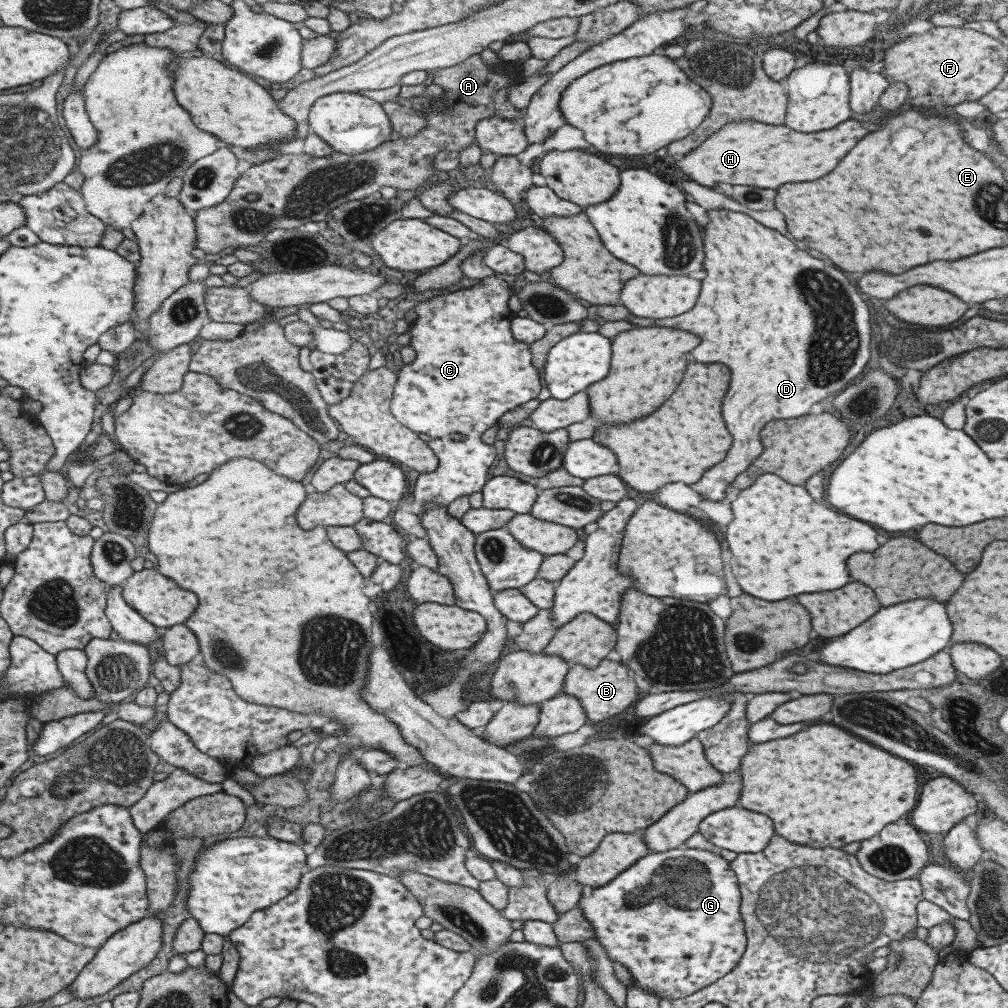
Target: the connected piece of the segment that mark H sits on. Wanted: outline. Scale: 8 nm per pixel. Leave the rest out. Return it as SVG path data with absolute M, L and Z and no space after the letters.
M741 120L725 124L695 150L676 161L672 160L671 167L676 167L701 186L731 184L775 188L785 182L805 182L827 174L855 146L855 142L863 138L863 134L867 134L867 130L855 120L847 120L831 130L821 130L815 134L799 134L787 126Z

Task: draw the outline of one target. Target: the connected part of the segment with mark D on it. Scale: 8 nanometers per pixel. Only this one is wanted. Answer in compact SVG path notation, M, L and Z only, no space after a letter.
M709 210L707 217L708 223L702 227L703 240L703 264L702 269L707 272L707 276L700 282L701 292L699 292L699 298L695 301L693 308L689 309L683 314L669 317L666 319L657 320L659 327L675 327L685 331L691 331L693 334L699 334L701 342L699 346L695 346L695 350L691 350L693 354L693 360L695 362L701 362L701 364L725 364L731 372L731 384L729 384L729 390L723 398L723 404L721 404L721 416L723 416L723 422L725 422L725 428L727 432L731 434L731 448L727 450L725 458L721 462L717 462L717 466L711 466L691 488L699 494L701 500L723 500L725 498L725 486L737 476L741 474L753 458L757 458L761 454L761 442L759 442L759 430L763 428L763 424L777 419L790 419L798 416L807 415L809 408L815 404L815 402L827 401L839 388L844 388L847 382L853 381L855 376L859 376L865 369L867 364L867 358L869 358L869 310L867 310L867 304L863 304L863 300L859 298L855 286L843 276L841 270L835 270L833 266L825 266L821 260L817 258L811 258L807 256L807 252L799 250L797 246L793 246L787 238L779 236L777 232L769 228L765 228L763 224L759 224L757 220L753 220L749 214L745 212L729 212L729 210Z

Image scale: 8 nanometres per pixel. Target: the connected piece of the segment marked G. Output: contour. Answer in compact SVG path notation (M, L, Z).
M680 846L671 850L665 850L665 852L648 852L643 858L639 858L638 861L635 861L623 872L620 872L607 884L596 889L593 888L590 894L591 896L587 896L587 898L579 901L578 907L581 909L583 917L591 923L593 933L595 933L595 940L605 949L607 959L611 962L620 962L630 973L633 985L637 983L637 987L659 995L660 999L681 998L715 982L715 980L727 974L737 964L745 950L746 938L744 924L740 915L739 884L737 884L737 878L733 870L731 870L729 862L724 860L717 851L709 852L709 850Z

